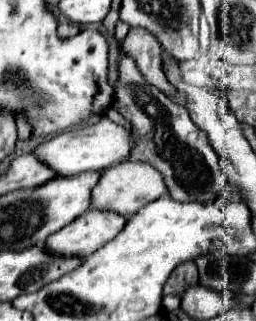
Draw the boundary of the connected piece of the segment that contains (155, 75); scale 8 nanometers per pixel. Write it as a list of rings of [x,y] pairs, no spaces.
[[[131,28],[127,38],[123,40],[123,50],[135,58],[141,74],[155,84],[157,88],[161,88],[167,96],[171,96],[171,84],[167,82],[167,76],[163,74],[163,62],[161,62],[161,54],[163,54],[163,46],[159,42],[159,38],[155,38],[155,34],[151,34],[149,30],[143,28]]]

